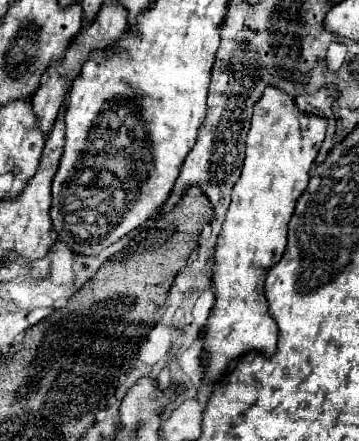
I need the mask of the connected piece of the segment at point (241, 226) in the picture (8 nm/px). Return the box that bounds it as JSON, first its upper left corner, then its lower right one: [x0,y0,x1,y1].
[205,86,327,382]

